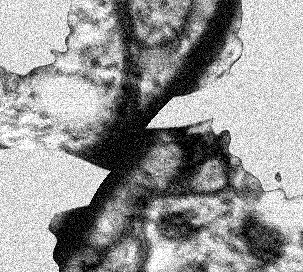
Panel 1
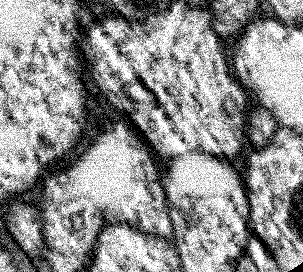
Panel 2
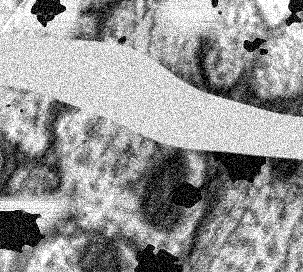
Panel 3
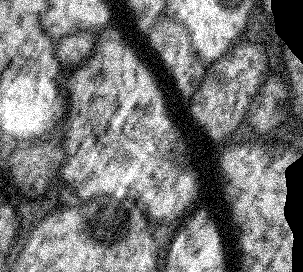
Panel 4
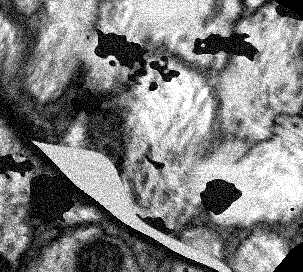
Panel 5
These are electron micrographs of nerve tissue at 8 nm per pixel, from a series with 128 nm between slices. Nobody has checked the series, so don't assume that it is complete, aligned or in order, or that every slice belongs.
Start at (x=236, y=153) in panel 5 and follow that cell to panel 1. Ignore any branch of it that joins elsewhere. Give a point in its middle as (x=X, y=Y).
(x=211, y=175)

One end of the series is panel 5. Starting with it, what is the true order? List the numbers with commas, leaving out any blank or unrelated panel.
5, 3, 4, 2, 1

